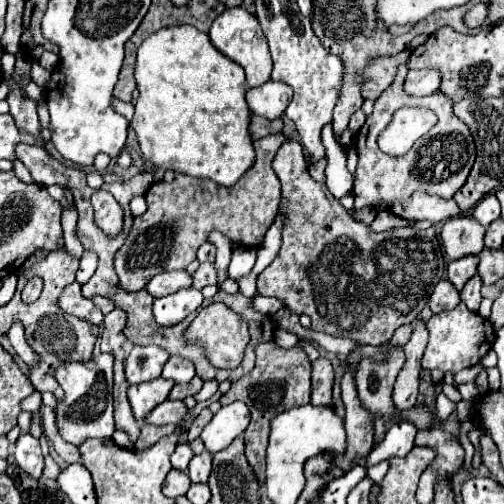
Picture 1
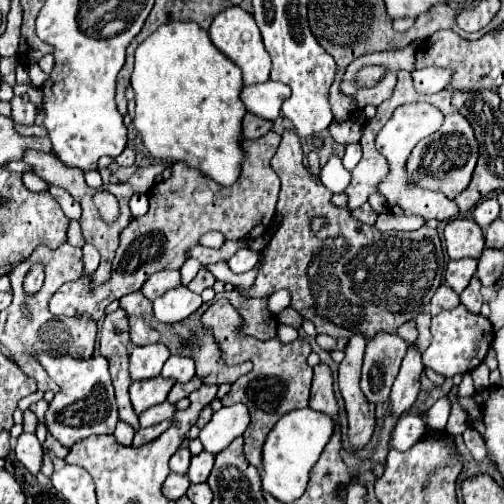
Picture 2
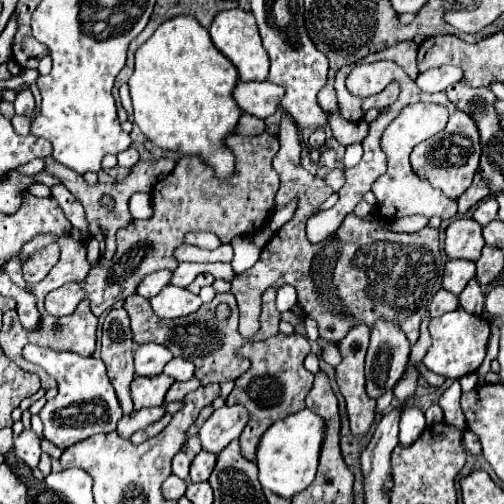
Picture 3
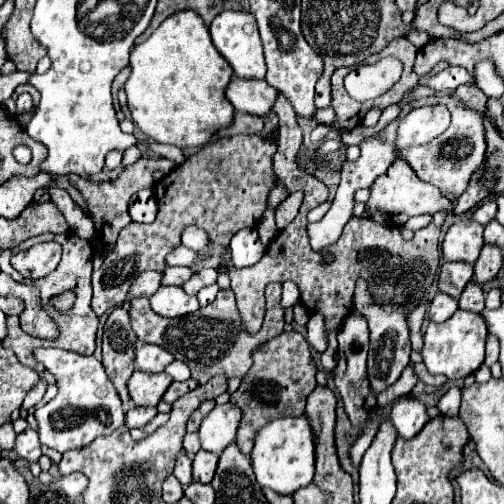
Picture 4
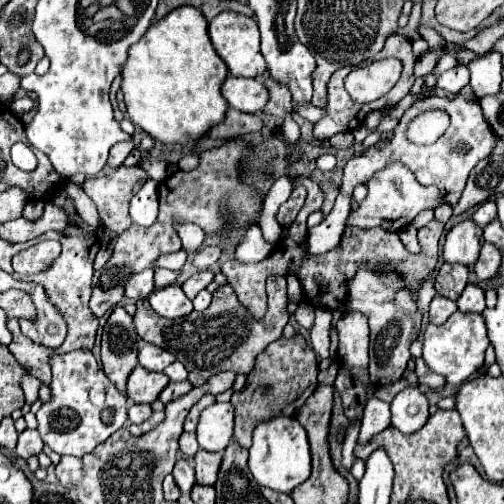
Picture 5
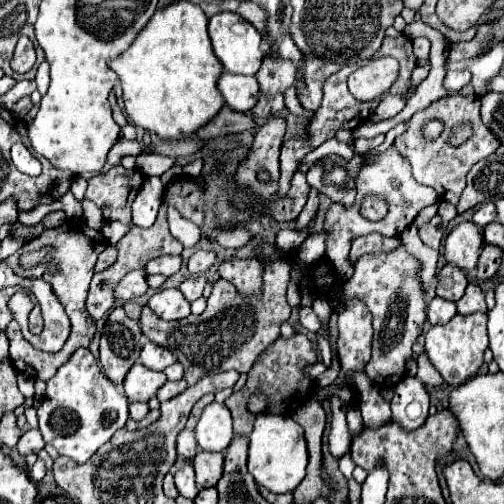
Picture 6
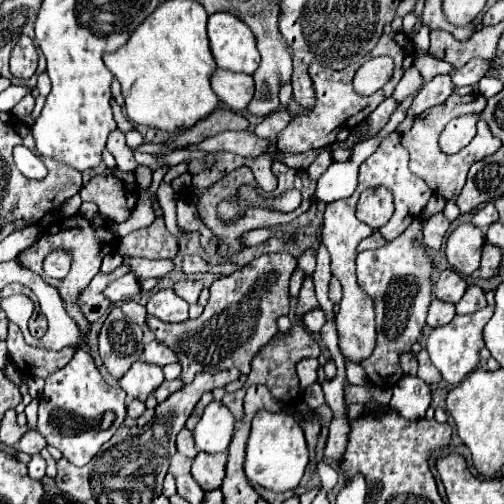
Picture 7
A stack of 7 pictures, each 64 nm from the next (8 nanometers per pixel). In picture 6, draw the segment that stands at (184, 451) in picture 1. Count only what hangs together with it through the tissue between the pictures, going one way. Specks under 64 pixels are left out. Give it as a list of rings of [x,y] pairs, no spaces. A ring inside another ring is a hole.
[[[186,462],[182,468],[178,468],[174,472],[174,480],[176,480],[176,488],[182,496],[186,496],[190,500],[196,498],[198,488],[196,488],[196,482],[194,482],[194,468],[192,468],[190,462]]]

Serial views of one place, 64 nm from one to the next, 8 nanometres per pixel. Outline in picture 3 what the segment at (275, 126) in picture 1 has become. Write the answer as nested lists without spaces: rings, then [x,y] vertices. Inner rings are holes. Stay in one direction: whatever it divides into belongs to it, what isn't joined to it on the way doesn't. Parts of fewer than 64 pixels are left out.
[[[242,114],[240,116],[240,122],[238,122],[238,128],[236,128],[236,134],[242,134],[242,136],[258,136],[258,134],[264,134],[264,120],[256,118],[256,116],[250,116],[250,114]]]

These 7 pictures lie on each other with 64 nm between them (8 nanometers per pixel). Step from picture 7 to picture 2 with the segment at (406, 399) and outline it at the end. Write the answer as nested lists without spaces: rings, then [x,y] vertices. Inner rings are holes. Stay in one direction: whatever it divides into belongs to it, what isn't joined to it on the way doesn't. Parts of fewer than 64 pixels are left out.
[[[414,412],[404,414],[396,422],[396,426],[394,426],[392,434],[390,434],[388,450],[398,450],[398,452],[410,450],[422,438],[424,428],[426,428],[426,424],[424,424],[424,420],[418,414],[414,414]]]

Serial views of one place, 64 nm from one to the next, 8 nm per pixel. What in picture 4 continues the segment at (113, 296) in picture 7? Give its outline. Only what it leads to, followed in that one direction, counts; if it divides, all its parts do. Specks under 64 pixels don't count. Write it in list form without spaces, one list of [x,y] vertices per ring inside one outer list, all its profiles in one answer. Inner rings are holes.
[[[142,272],[136,278],[136,284],[132,284],[132,292],[130,296],[152,296],[158,288],[162,286],[162,272]]]

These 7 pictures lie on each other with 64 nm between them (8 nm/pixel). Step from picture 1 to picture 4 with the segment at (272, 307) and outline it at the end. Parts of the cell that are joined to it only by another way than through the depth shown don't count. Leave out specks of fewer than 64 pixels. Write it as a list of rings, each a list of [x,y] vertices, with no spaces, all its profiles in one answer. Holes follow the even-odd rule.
[[[288,282],[288,284],[282,284],[282,300],[280,300],[282,308],[296,306],[296,304],[298,304],[298,300],[300,300],[300,294],[298,294],[298,288],[296,288],[296,284],[292,284],[292,282]]]

